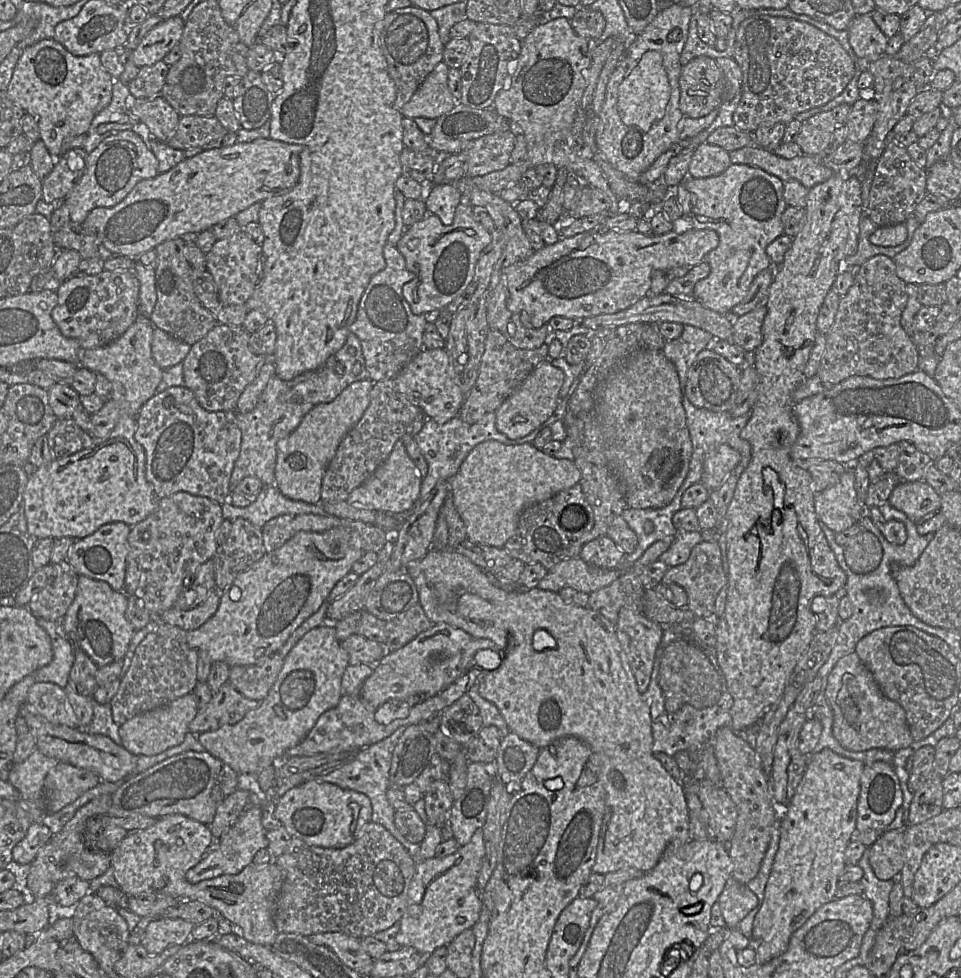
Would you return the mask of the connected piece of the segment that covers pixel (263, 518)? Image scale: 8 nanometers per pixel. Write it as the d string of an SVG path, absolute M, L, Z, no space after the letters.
M276 486L263 487L258 496L252 499L249 506L234 507L229 502L222 504L223 519L233 522L243 518L253 525L262 528L269 520L281 515L315 514L330 516L322 504L308 504L285 497Z

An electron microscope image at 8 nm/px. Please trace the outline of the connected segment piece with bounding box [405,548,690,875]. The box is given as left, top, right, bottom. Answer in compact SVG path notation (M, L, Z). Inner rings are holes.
M431 548L422 559L410 563L405 571L413 579L419 594L419 604L433 624L447 623L464 630L473 637L490 639L495 643L498 650L504 651L502 662L497 669L493 671L480 670L477 684L479 694L498 708L510 732L540 749L559 738L573 736L587 744L593 752L597 759L597 767L599 767L599 779L605 789L606 803L592 872L605 875L623 868L635 868L643 872L650 871L657 865L669 844L672 842L686 842L690 839L689 811L683 783L674 779L654 757L650 707L642 699L642 693L638 691L635 676L617 638L613 623L600 612L565 601L558 592L541 590L538 587L532 589L503 587L470 559L452 549L437 550Z

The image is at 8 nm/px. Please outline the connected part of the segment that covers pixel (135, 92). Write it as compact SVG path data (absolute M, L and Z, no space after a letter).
M162 60L153 65L139 67L137 77L128 85L131 99L153 98L161 95L169 66Z

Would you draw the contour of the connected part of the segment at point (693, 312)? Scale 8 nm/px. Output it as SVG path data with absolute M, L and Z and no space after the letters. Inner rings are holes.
M648 293L638 302L629 308L613 313L599 314L598 316L589 317L581 320L579 323L593 331L600 331L605 328L617 328L631 323L660 324L663 322L676 322L682 325L691 325L709 332L713 338L731 341L733 333L733 318L729 315L723 315L704 307L695 298L682 298L667 294Z

